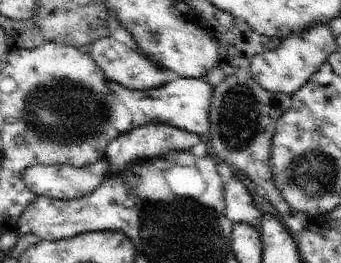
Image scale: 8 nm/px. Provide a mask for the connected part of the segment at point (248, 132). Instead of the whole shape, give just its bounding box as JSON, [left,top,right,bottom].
[206,20,309,233]

